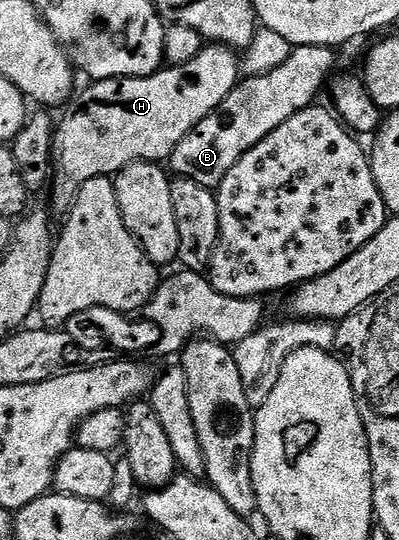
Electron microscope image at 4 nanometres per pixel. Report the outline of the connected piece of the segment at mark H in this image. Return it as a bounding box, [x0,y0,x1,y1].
[50,43,240,217]

